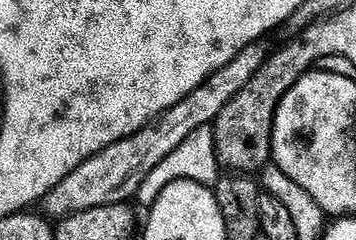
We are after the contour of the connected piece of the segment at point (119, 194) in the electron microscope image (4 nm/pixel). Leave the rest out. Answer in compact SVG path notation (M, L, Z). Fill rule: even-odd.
M260 43L247 45L233 61L226 63L226 67L210 75L199 89L167 109L152 124L104 148L98 155L80 164L56 189L47 194L44 200L47 211L60 219L86 210L100 209L102 206L131 202L139 194L146 175L150 175L150 171L154 171L154 167L158 167L166 155L174 155L174 151L178 151L178 147L182 147L182 143L186 143L194 131L209 128L216 117L222 115L222 109L254 79L254 75L258 75L270 56L269 50L264 50L262 46Z

